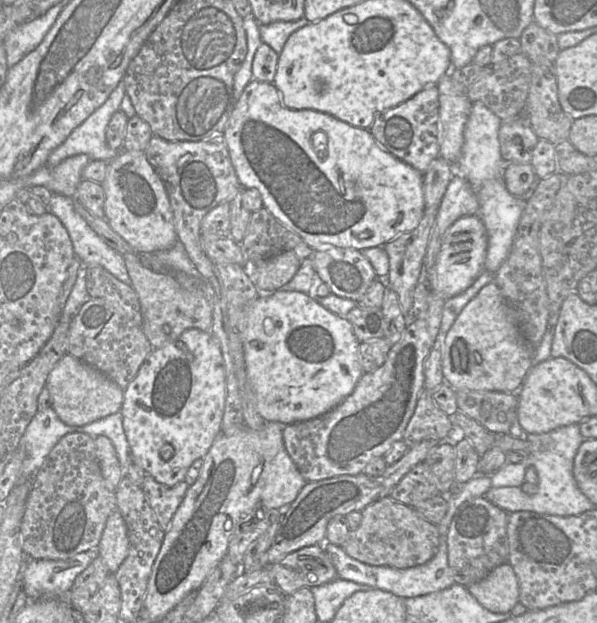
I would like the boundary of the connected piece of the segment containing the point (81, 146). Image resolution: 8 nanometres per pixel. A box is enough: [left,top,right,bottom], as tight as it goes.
[46,80,125,167]

